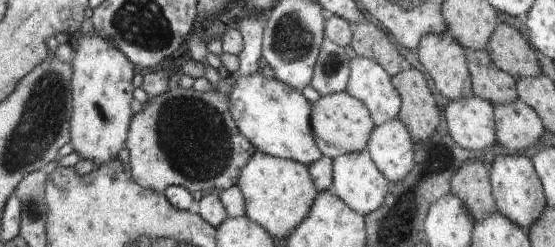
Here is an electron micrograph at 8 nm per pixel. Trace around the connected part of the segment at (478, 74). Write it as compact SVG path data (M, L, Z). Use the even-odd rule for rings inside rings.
M467 48L465 56L474 95L493 105L518 100L515 78L500 70L486 51Z

